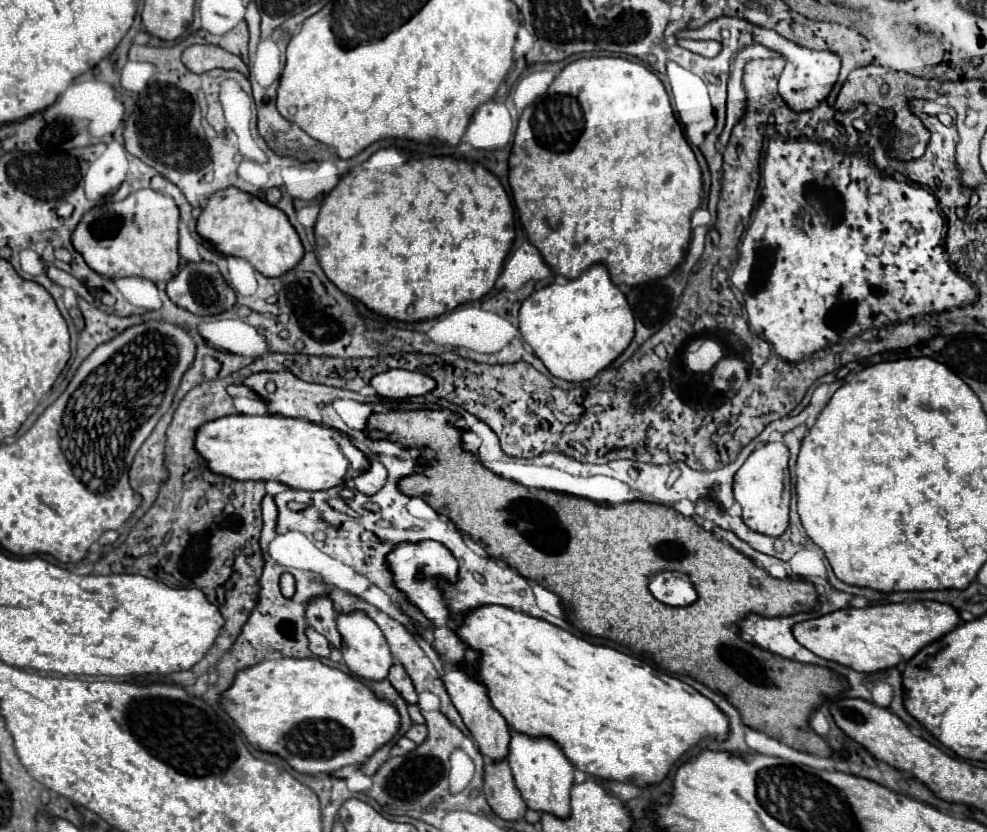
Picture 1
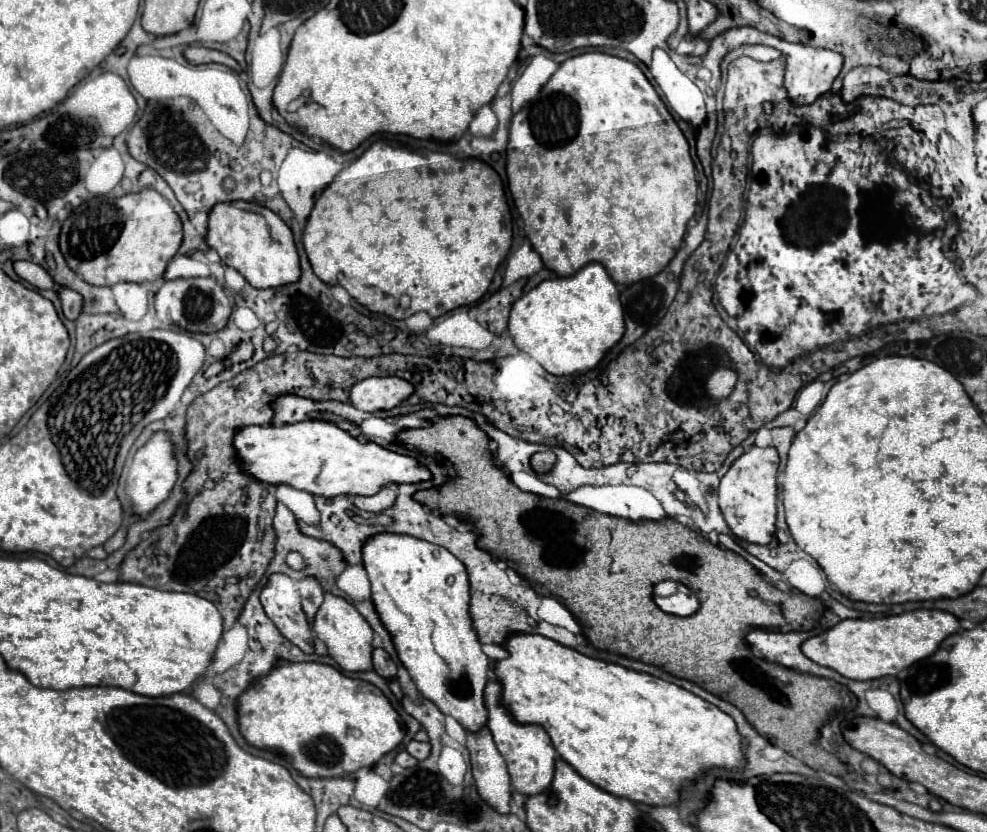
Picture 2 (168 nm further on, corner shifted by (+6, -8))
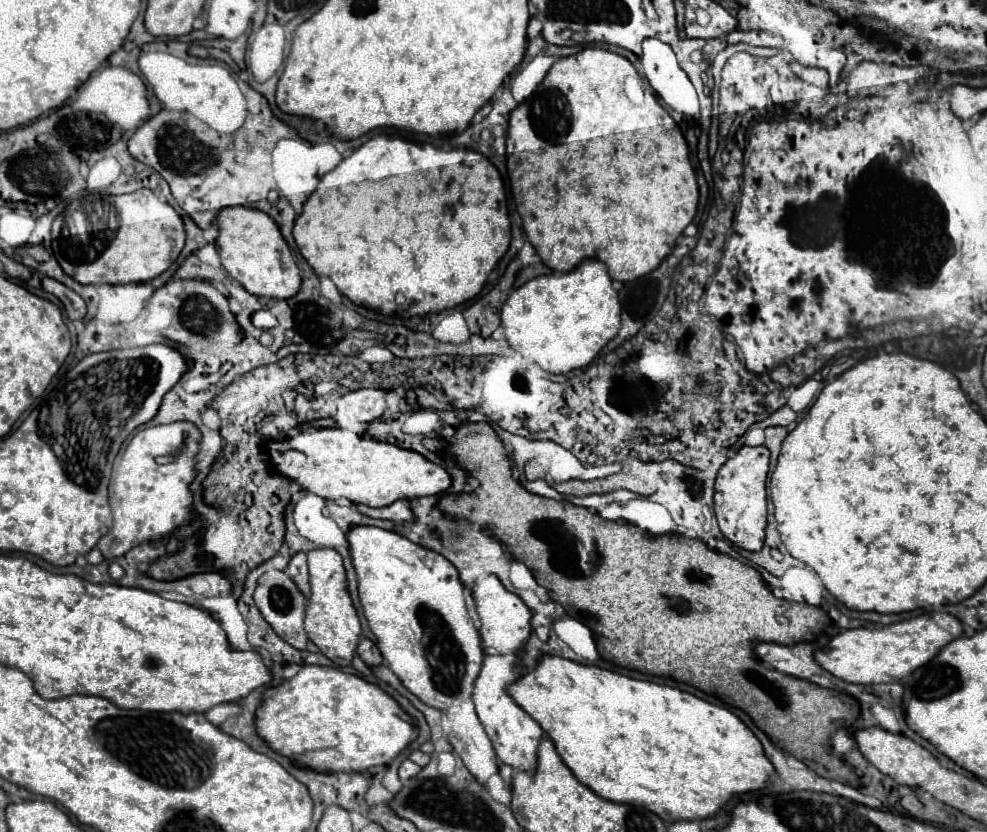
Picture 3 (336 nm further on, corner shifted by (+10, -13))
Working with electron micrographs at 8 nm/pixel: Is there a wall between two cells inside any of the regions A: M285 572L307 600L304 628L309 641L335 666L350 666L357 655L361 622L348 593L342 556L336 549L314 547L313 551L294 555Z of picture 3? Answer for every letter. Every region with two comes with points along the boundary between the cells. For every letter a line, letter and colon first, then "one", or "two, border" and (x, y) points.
A: two, border (307, 552), (306, 561), (310, 596), (306, 599)

